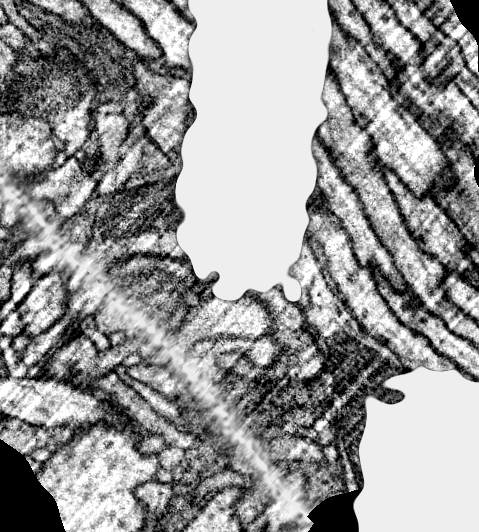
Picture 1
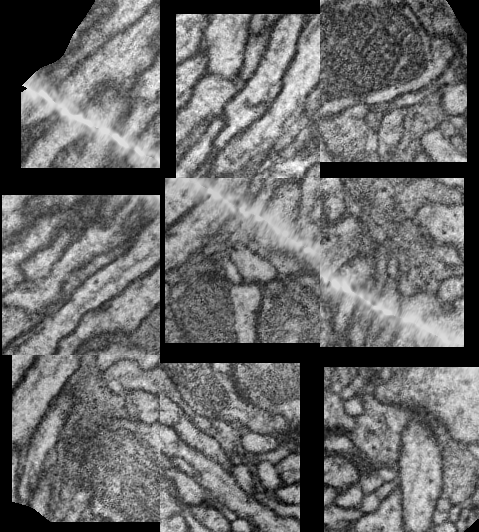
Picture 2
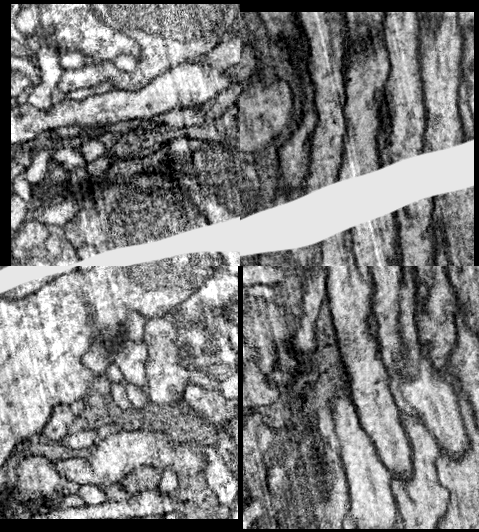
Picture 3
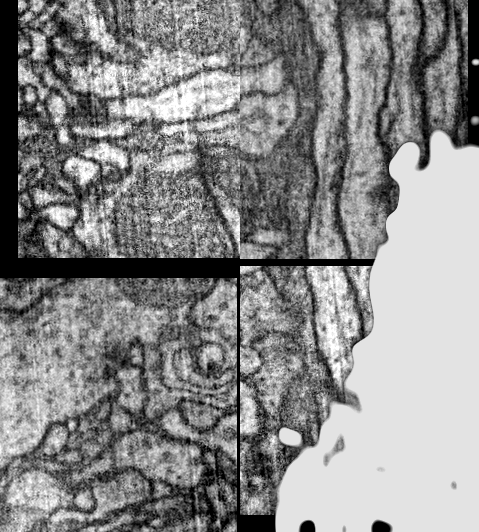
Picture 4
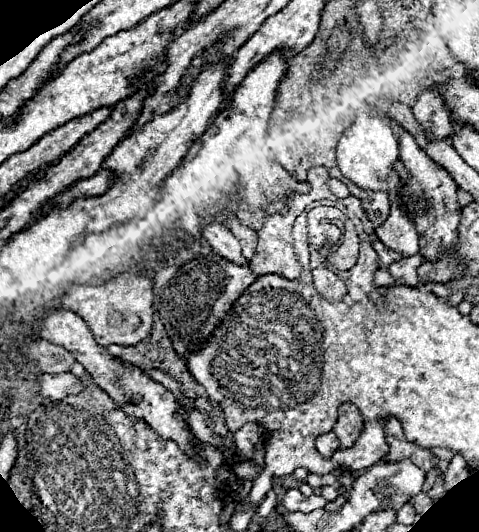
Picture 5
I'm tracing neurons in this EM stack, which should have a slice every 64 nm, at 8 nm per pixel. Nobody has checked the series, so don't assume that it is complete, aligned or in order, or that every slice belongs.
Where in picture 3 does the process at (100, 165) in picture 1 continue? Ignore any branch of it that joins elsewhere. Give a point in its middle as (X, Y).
(227, 54)

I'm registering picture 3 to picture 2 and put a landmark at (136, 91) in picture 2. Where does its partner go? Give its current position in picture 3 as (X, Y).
(445, 299)

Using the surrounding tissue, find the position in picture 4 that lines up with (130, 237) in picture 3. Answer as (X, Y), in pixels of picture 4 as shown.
(140, 234)

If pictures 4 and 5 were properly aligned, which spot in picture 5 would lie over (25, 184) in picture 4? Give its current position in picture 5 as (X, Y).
(322, 492)

